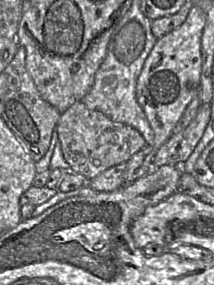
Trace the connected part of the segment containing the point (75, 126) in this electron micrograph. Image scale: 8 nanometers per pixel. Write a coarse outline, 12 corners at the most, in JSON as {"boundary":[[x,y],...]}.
{"boundary":[[82,101],[56,130],[69,171],[92,179],[147,146]]}

